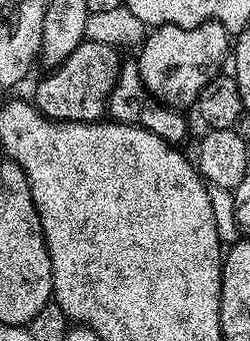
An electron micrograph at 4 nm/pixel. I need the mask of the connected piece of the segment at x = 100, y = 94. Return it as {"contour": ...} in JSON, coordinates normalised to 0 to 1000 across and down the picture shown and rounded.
{"contour":[[[332,117],[256,182],[228,199],[204,199],[184,226],[136,258],[128,302],[156,328],[200,352],[256,358],[320,358],[352,364],[392,358],[428,337],[432,296],[448,264],[472,249],[472,220],[496,176],[480,170],[476,144],[432,135],[416,123]]]}

